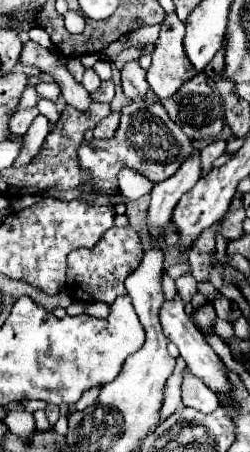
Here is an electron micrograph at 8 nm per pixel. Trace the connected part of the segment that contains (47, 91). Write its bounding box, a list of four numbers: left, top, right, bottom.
[37,83,59,103]

